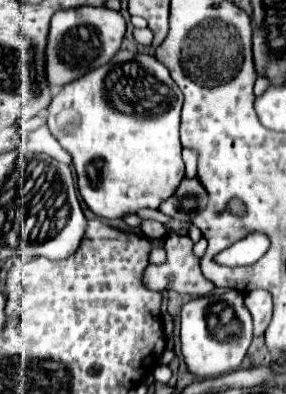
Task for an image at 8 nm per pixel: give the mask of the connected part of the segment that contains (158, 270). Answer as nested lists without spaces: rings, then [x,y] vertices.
[[[171,235],[163,247],[167,251],[167,263],[147,267],[143,277],[145,287],[157,291],[173,289],[191,297],[209,295],[215,289],[215,285],[201,273],[199,257],[193,253],[193,241],[189,237]]]

